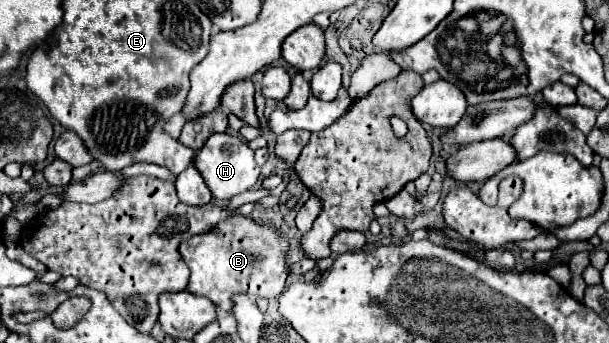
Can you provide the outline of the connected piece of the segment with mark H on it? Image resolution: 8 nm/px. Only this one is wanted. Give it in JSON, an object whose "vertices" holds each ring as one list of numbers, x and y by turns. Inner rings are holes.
{"vertices":[[213,134,207,140,207,144,195,154,193,164,199,168,201,176,205,178,205,184,209,186,213,198,221,202,227,202,235,194,251,190,259,180,259,166,253,158,253,150,241,138,231,134]]}

